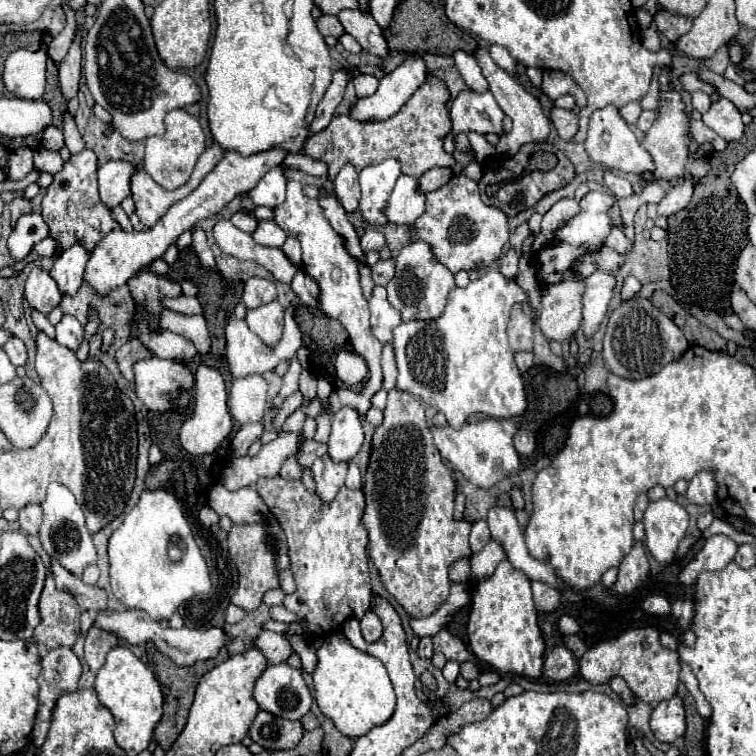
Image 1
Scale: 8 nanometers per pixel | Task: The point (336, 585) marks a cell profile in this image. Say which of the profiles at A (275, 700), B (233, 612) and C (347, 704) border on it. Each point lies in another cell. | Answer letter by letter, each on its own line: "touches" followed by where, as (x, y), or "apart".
A: apart
B: apart
C: touches (332, 633)

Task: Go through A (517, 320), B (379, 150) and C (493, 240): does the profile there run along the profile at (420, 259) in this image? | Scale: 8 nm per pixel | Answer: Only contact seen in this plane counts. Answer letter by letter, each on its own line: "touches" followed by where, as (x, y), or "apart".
A: apart
B: apart
C: touches (434, 254)

